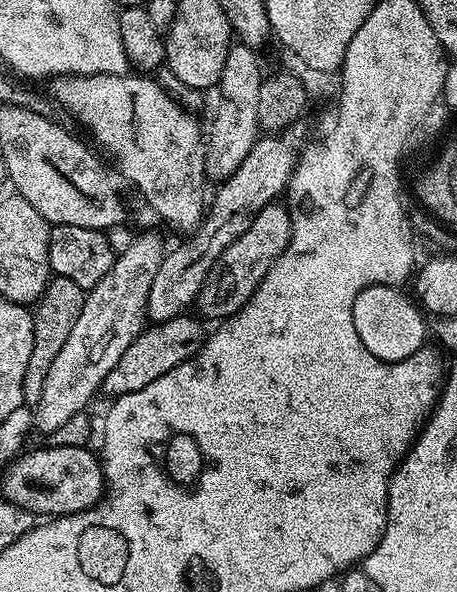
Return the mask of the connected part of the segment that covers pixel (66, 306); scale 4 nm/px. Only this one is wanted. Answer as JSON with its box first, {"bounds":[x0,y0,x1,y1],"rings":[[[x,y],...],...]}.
{"bounds":[23,276,87,406],"rings":[[[53,276],[45,293],[32,309],[33,313],[33,345],[31,359],[27,362],[27,374],[23,374],[23,398],[25,404],[36,406],[39,394],[43,394],[43,381],[47,378],[47,370],[51,370],[51,362],[55,362],[59,350],[63,350],[63,342],[71,335],[75,327],[75,318],[79,318],[79,310],[83,310],[83,302],[87,295],[86,289],[75,286],[71,278]]]}

